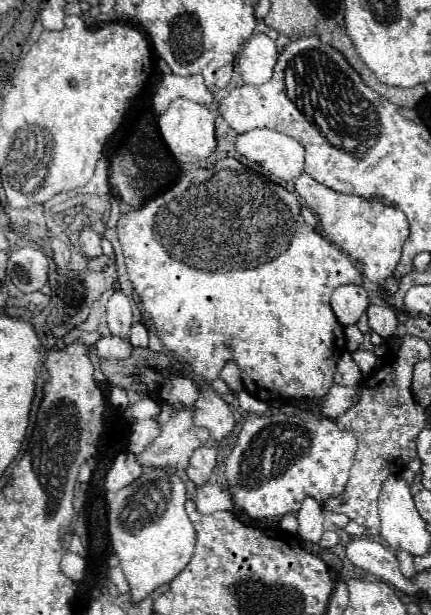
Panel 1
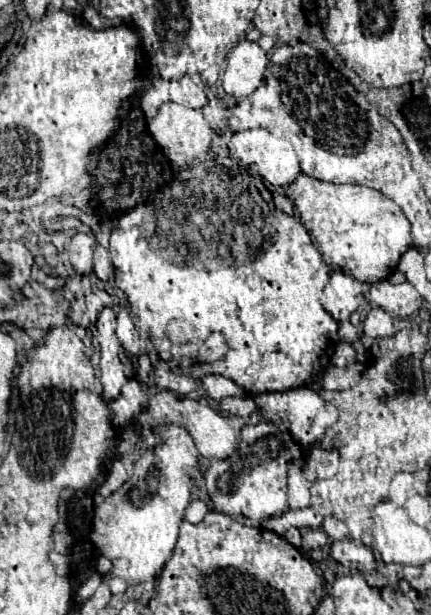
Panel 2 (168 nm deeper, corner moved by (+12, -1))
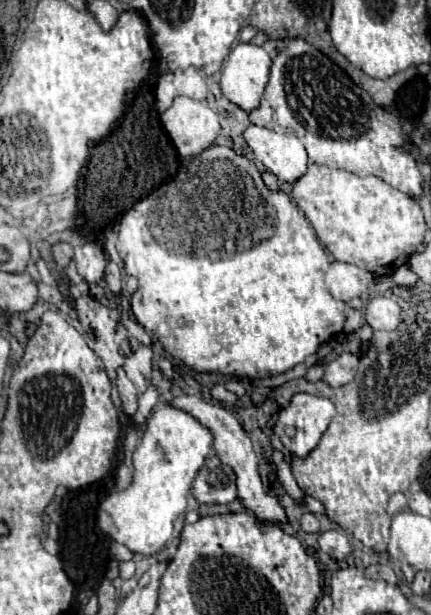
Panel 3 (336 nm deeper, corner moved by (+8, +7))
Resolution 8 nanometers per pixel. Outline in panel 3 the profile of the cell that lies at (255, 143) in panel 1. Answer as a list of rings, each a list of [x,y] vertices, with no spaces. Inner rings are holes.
[[[250,126],[244,138],[256,158],[278,176],[280,182],[294,184],[306,172],[308,156],[304,144],[296,136],[276,134],[262,126]]]

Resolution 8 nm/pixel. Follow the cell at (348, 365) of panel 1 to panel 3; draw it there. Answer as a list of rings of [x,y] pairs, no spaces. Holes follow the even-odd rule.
[[[342,352],[324,366],[324,378],[322,380],[332,388],[344,386],[344,384],[354,380],[356,370],[358,370],[358,356],[350,354],[350,352]]]

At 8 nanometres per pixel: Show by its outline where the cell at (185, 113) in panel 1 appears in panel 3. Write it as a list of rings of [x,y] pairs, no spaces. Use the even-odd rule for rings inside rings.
[[[178,96],[160,118],[183,158],[198,156],[204,148],[214,144],[220,132],[218,116],[210,110],[206,100]]]

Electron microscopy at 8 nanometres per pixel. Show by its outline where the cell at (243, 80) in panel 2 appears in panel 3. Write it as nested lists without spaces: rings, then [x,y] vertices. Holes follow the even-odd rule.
[[[238,44],[222,68],[222,94],[246,112],[256,110],[268,84],[270,64],[272,60],[262,46]]]

